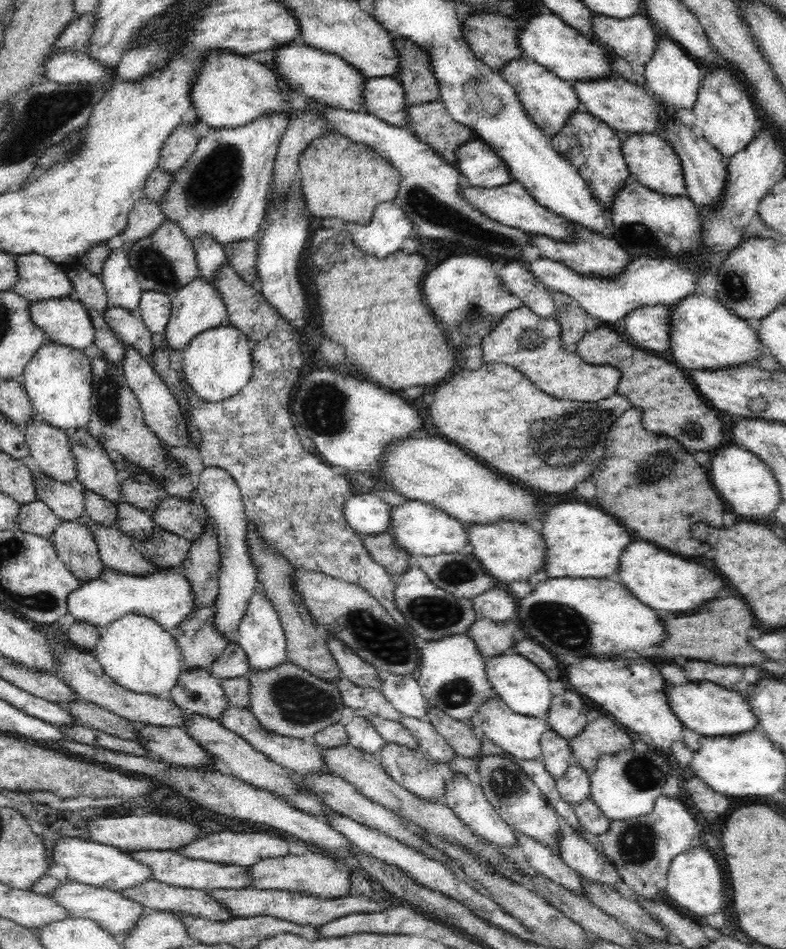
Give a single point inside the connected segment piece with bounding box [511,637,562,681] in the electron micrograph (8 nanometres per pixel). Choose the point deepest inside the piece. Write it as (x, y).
(533, 651)

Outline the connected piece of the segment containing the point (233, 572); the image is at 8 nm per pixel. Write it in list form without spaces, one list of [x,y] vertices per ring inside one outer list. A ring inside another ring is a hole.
[[[206,466],[200,474],[200,501],[205,506],[211,524],[217,534],[221,569],[219,572],[219,591],[215,596],[215,613],[211,624],[217,632],[226,634],[228,643],[237,642],[237,627],[244,616],[248,600],[258,587],[256,567],[249,556],[247,543],[247,518],[244,512],[243,494],[232,475],[218,466]]]

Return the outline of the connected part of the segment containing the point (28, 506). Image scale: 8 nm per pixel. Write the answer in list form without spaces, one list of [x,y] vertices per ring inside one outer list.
[[[38,498],[20,506],[18,521],[20,530],[48,539],[51,538],[56,526],[61,522],[52,509]]]

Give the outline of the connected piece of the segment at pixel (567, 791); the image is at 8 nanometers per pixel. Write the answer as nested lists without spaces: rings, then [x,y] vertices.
[[[577,763],[570,764],[567,771],[560,778],[555,779],[560,796],[572,804],[589,798],[591,774],[592,772],[584,770]]]

